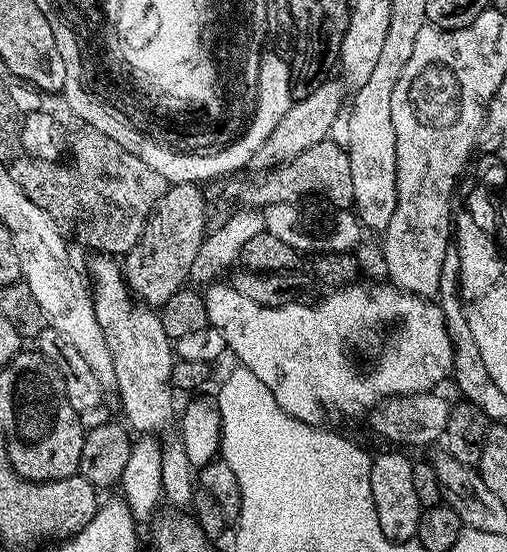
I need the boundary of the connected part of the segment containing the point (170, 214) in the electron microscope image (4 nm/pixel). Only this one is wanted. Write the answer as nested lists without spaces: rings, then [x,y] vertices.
[[[199,182],[171,184],[145,221],[138,245],[123,256],[124,280],[141,304],[159,309],[189,282],[190,265],[206,234],[206,220],[200,215],[200,207],[206,202],[203,189]]]

